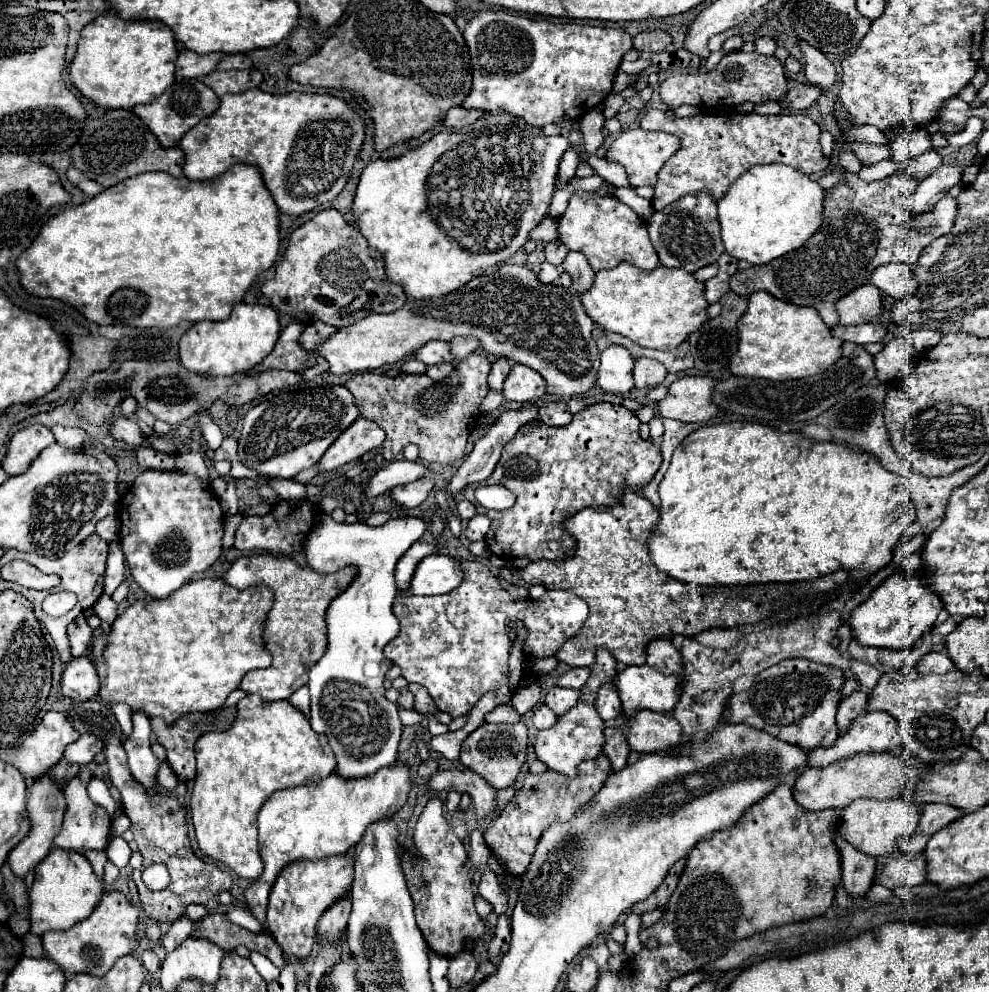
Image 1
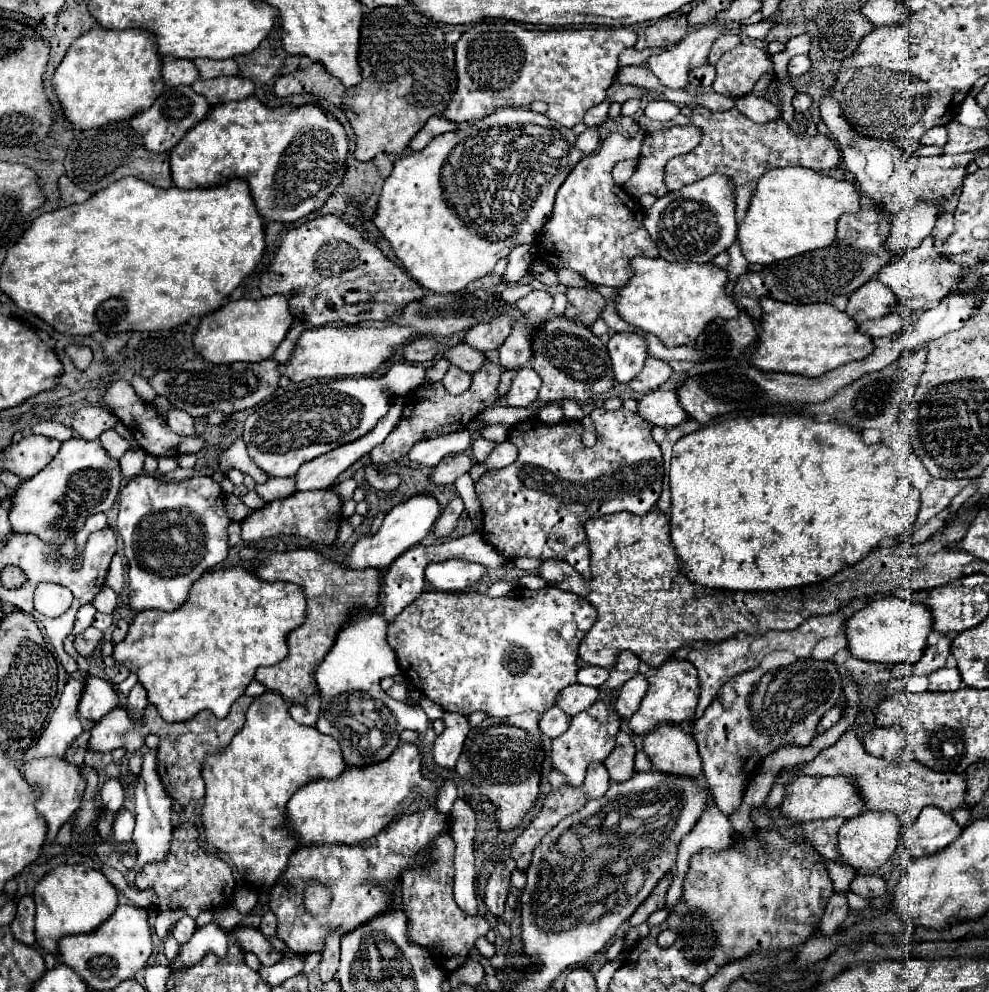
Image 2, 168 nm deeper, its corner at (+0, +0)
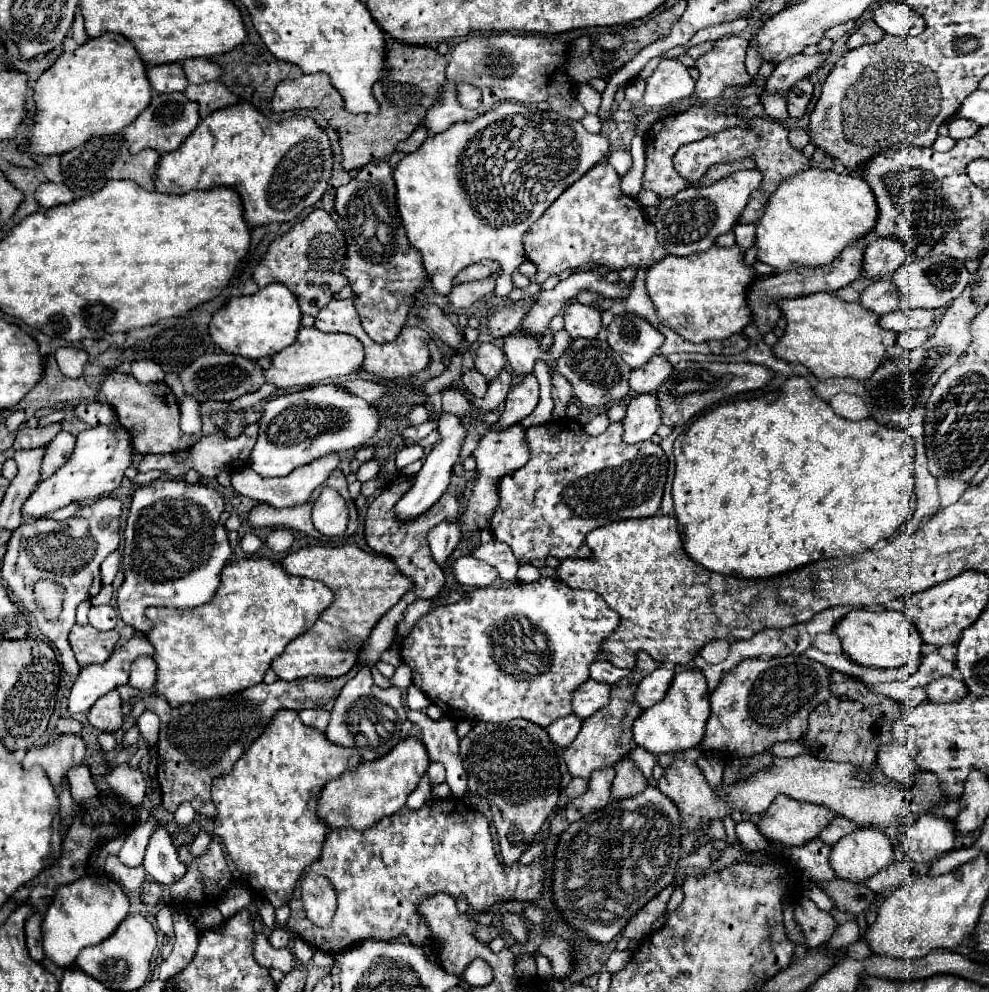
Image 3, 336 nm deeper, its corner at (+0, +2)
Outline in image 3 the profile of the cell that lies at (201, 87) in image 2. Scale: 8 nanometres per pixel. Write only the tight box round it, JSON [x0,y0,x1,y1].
[185,81,239,117]

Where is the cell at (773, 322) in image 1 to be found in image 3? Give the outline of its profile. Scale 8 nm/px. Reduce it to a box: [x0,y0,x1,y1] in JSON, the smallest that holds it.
[773,293,897,379]

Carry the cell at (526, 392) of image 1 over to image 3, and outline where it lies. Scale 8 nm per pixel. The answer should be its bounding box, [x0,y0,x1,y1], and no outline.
[495,375,539,429]

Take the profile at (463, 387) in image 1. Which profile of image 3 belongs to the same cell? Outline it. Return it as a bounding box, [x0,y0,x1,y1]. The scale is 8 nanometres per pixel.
[459,369,511,411]

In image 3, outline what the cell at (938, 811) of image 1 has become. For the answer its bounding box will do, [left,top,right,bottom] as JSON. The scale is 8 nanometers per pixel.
[899,813,955,863]

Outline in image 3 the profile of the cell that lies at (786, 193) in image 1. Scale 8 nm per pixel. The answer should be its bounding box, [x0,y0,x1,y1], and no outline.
[755,169,877,271]

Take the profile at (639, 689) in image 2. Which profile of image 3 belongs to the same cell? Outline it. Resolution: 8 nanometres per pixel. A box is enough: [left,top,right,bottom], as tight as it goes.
[635,669,675,709]

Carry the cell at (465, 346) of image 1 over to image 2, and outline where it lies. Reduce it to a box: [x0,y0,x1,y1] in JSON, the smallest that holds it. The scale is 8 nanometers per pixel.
[465,315,511,353]

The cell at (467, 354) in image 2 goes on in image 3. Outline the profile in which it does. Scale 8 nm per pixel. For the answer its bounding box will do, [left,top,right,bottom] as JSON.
[473,343,505,379]

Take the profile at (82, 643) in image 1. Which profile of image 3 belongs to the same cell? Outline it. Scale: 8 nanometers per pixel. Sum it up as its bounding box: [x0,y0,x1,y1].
[69,625,119,665]

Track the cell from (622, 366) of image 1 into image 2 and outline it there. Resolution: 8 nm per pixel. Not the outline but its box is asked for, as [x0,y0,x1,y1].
[607,333,647,383]

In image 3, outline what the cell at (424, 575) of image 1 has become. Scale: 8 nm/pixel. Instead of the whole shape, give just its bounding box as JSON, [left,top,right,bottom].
[451,557,497,587]

